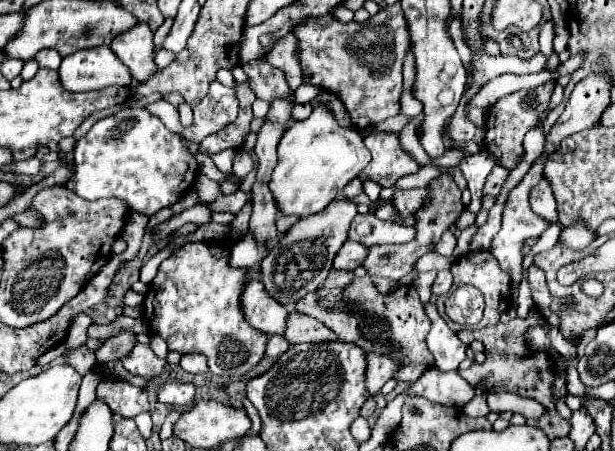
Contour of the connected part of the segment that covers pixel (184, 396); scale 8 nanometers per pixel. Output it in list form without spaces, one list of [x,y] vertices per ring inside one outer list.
[[[165,382],[159,386],[159,400],[171,406],[181,406],[183,410],[195,404],[195,386],[183,382]]]

